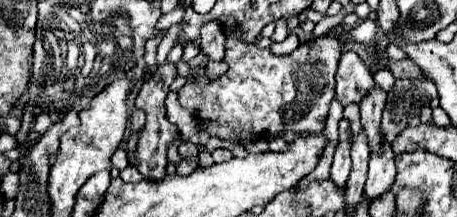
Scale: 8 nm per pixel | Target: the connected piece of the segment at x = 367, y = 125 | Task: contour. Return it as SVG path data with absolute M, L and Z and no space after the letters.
M374 83L374 87L362 97L360 101L360 115L362 115L362 129L368 135L370 151L380 151L382 135L380 135L380 119L382 109L386 105L386 91Z

